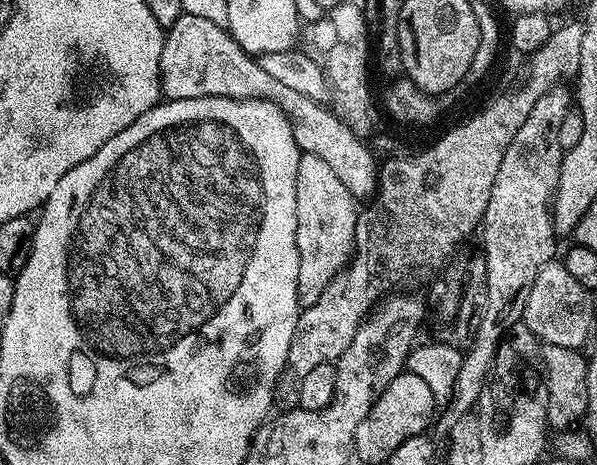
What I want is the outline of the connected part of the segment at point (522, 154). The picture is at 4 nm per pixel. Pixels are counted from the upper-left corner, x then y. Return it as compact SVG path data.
M564 85L554 86L544 92L534 109L530 109L522 129L514 133L514 141L510 141L506 157L502 157L502 165L498 165L494 189L490 189L490 201L486 201L486 213L482 220L486 313L482 313L482 325L478 325L478 333L474 333L472 340L466 344L458 377L454 379L452 395L435 420L434 431L437 436L440 434L440 437L447 437L461 417L479 404L482 385L486 385L494 353L502 337L523 320L526 297L530 297L530 285L534 285L542 265L553 262L555 255L552 254L556 251L558 236L552 223L552 199L556 195L558 173L565 153L562 145L558 145L558 129L573 103L569 88L567 91Z

